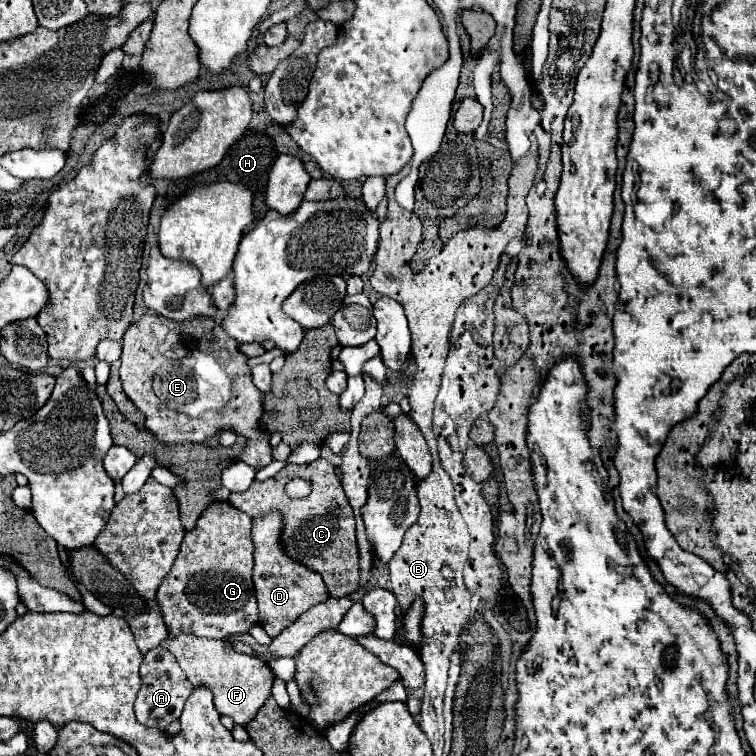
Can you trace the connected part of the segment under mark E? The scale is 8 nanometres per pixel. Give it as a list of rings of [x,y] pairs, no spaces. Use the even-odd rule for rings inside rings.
[[[145,314],[139,322],[125,330],[121,342],[121,382],[125,394],[145,414],[145,428],[163,444],[203,442],[222,430],[235,430],[249,438],[247,448],[239,459],[255,470],[265,468],[271,462],[271,446],[267,434],[259,428],[261,416],[261,392],[251,382],[247,358],[239,352],[237,342],[223,332],[223,328],[211,318],[191,318],[187,322],[171,322],[169,318]]]

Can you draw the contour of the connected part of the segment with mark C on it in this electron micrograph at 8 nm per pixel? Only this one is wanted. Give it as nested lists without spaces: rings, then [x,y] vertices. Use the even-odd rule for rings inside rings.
[[[319,458],[311,464],[287,464],[273,478],[263,482],[253,482],[243,494],[231,494],[227,500],[237,510],[251,514],[251,518],[261,518],[269,512],[279,512],[283,520],[281,546],[289,558],[303,564],[305,568],[321,574],[327,584],[329,596],[343,598],[357,590],[359,568],[357,568],[357,540],[355,540],[355,518],[335,474],[335,468]],[[291,478],[303,478],[311,482],[311,494],[301,500],[293,500],[285,494],[285,484]]]

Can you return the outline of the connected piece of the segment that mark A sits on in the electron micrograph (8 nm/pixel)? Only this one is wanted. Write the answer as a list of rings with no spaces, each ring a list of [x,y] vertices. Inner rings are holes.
[[[159,646],[155,650],[149,650],[145,654],[143,664],[141,664],[141,680],[143,680],[143,686],[141,686],[141,690],[137,694],[137,700],[135,700],[137,722],[147,726],[147,728],[167,730],[167,726],[181,716],[183,704],[185,704],[187,696],[191,694],[193,684],[183,674],[175,656],[169,650],[165,650],[163,646]]]

